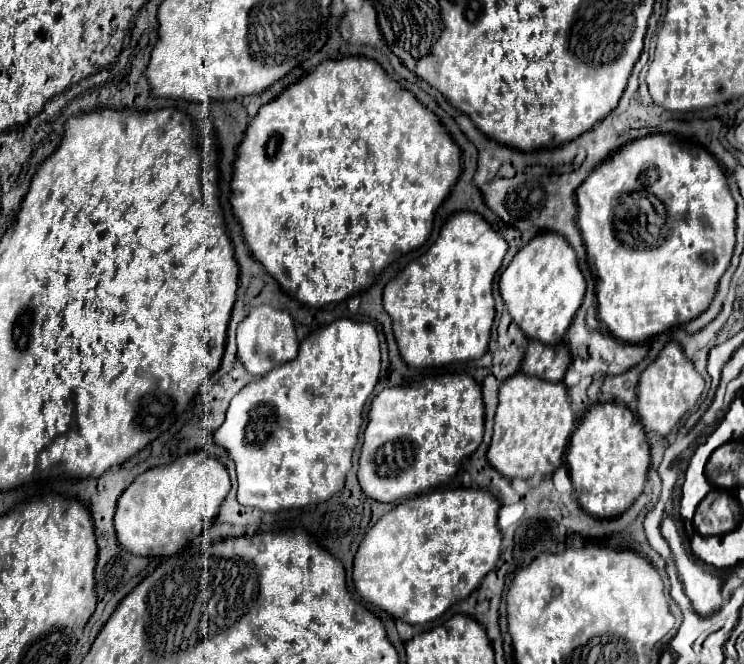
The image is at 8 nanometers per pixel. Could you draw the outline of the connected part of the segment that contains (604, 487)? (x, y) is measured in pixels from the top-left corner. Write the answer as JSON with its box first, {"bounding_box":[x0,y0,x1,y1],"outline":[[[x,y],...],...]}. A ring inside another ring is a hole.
{"bounding_box":[566,403,650,517],"outline":[[[594,403],[580,419],[566,451],[568,473],[580,507],[592,517],[624,513],[644,491],[650,465],[650,445],[642,423],[626,405]]]}

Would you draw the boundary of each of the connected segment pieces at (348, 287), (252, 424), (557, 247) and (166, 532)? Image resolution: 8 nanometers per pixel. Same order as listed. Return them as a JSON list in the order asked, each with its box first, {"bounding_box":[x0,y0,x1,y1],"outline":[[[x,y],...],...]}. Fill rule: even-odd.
[{"bounding_box":[230,57,460,307],"outline":[[[366,57],[326,59],[314,71],[306,73],[300,81],[290,85],[282,95],[262,105],[254,121],[244,131],[234,159],[234,175],[230,181],[230,205],[254,259],[262,263],[262,267],[278,281],[278,285],[290,297],[312,307],[322,307],[328,303],[344,301],[368,289],[382,273],[382,269],[386,269],[390,263],[394,263],[408,251],[420,247],[428,239],[434,223],[434,211],[448,197],[452,185],[460,175],[458,153],[460,151],[456,143],[452,141],[444,125],[438,121],[438,117],[430,109],[426,109],[410,91],[402,89],[392,77],[388,77],[376,61]]]},{"bounding_box":[214,319,380,513],"outline":[[[338,319],[330,325],[320,327],[312,332],[312,335],[308,335],[300,343],[300,351],[294,361],[290,361],[282,367],[274,367],[274,371],[270,371],[270,375],[264,375],[264,377],[248,383],[238,395],[234,395],[234,399],[230,401],[230,407],[226,411],[224,423],[214,433],[214,443],[224,447],[236,465],[238,503],[246,505],[246,507],[256,507],[260,511],[274,513],[280,509],[300,509],[300,507],[306,507],[312,503],[322,503],[322,501],[330,499],[334,493],[338,493],[344,487],[346,473],[352,467],[352,453],[354,453],[354,445],[358,441],[358,433],[360,433],[360,425],[362,425],[362,407],[364,407],[366,399],[372,395],[372,389],[378,381],[378,371],[380,371],[380,347],[378,347],[376,327],[372,323],[356,323],[352,319]]]},{"bounding_box":[500,233,586,345],"outline":[[[554,233],[536,235],[526,247],[522,247],[514,255],[506,271],[500,275],[500,295],[504,299],[510,317],[516,321],[516,325],[524,331],[528,339],[538,339],[540,343],[548,343],[548,345],[562,341],[574,319],[574,313],[582,305],[584,291],[586,291],[586,281],[578,269],[574,249],[570,247],[570,243],[566,243],[566,239],[562,239],[562,235],[554,235]]]},{"bounding_box":[114,451,228,557],"outline":[[[206,451],[186,453],[170,465],[148,469],[118,499],[114,519],[118,543],[138,557],[172,557],[216,519],[228,491],[226,467]]]}]

